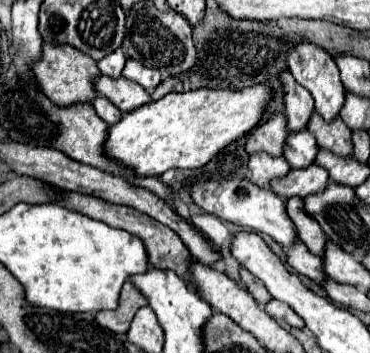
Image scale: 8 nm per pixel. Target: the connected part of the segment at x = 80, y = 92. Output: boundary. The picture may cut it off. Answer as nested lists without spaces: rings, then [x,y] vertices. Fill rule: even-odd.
[[[43,44],[43,60],[33,64],[35,76],[41,84],[41,92],[55,102],[55,106],[67,108],[73,104],[93,104],[93,98],[97,98],[97,90],[93,86],[95,78],[101,76],[97,62],[75,50],[73,46],[53,46],[53,44]]]

